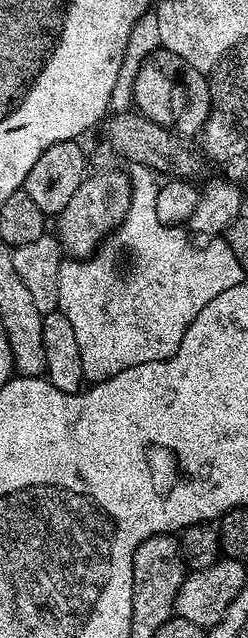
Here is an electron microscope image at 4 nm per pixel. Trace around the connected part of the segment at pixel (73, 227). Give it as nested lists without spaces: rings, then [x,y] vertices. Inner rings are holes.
[[[104,172],[96,178],[85,177],[82,186],[58,213],[55,233],[62,252],[69,259],[87,259],[99,249],[101,242],[115,231],[129,210],[131,183],[122,175]]]

